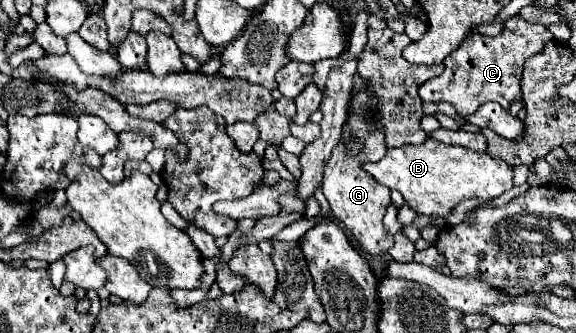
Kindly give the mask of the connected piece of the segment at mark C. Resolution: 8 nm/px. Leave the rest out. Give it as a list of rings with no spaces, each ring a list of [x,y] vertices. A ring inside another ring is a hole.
[[[512,16],[498,36],[484,36],[480,32],[472,32],[464,38],[464,42],[444,58],[444,72],[436,78],[430,78],[418,88],[422,102],[448,102],[454,106],[460,118],[470,116],[484,102],[498,102],[504,110],[510,108],[510,102],[520,98],[520,74],[524,62],[540,54],[546,42],[552,42],[554,36],[546,26],[536,26],[520,16]]]

